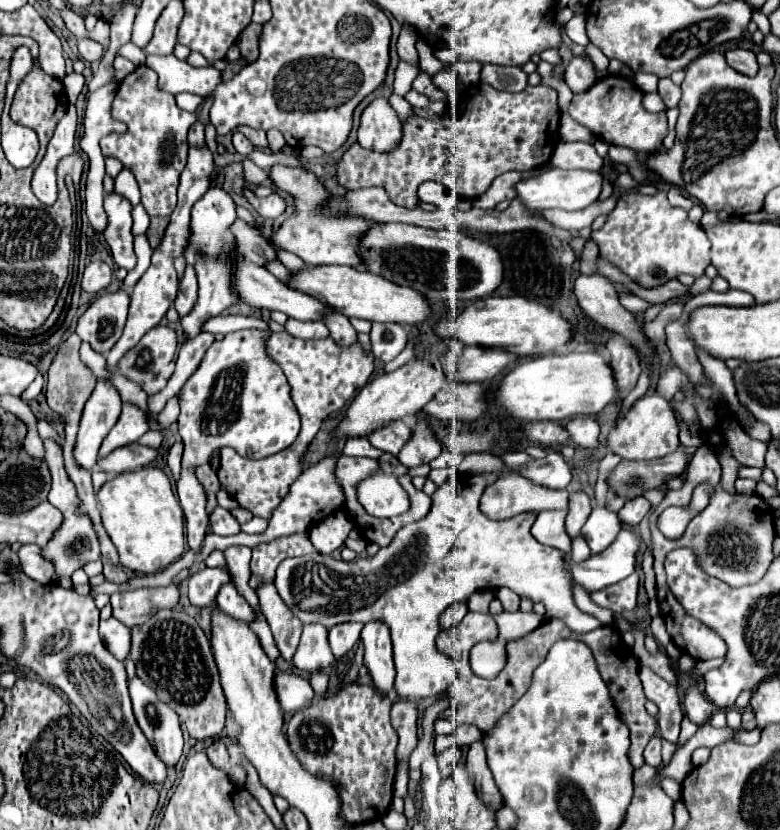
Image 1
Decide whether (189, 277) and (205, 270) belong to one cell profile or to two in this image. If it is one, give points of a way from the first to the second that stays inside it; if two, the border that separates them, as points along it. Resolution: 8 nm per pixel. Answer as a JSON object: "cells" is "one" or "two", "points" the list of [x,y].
{"cells":"two","points":[[180,319],[183,319],[193,309],[193,306],[195,305],[195,302],[197,302],[198,298],[198,280],[196,276],[196,271],[193,266]]}

